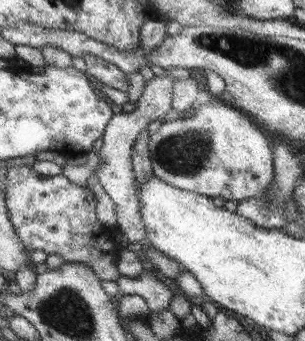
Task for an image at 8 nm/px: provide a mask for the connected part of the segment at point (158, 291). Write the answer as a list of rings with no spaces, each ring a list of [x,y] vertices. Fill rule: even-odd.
[[[147,269],[142,271],[142,275],[136,280],[119,278],[118,283],[122,294],[136,293],[142,296],[150,304],[151,313],[158,313],[166,307],[170,308],[170,302],[174,298],[172,290]]]

